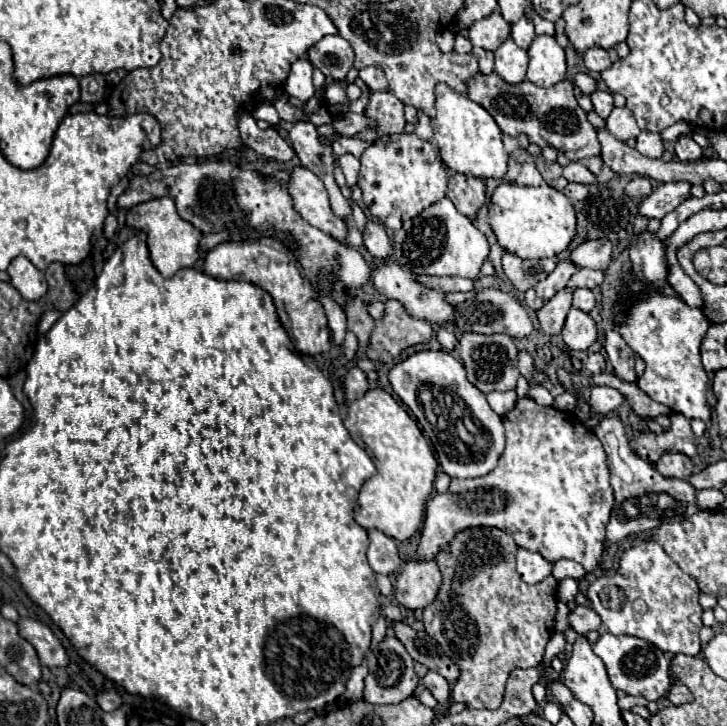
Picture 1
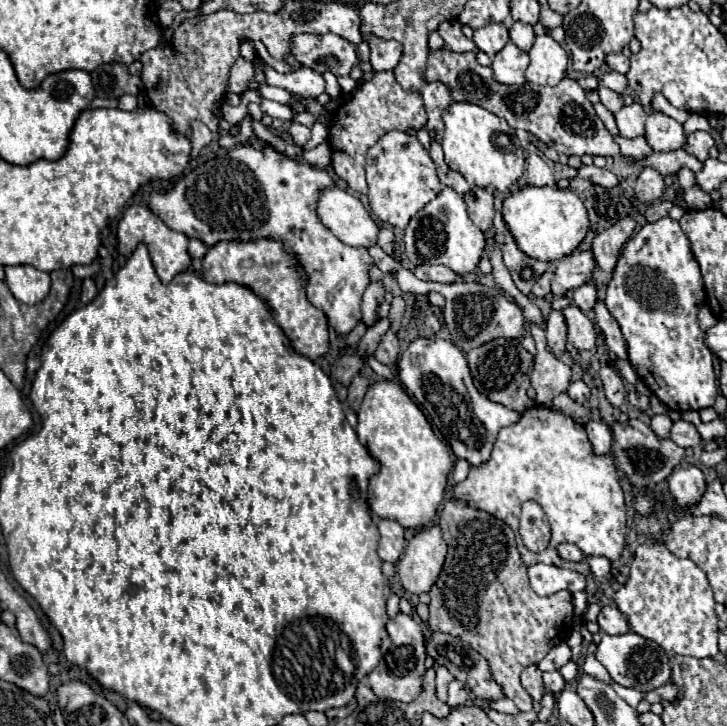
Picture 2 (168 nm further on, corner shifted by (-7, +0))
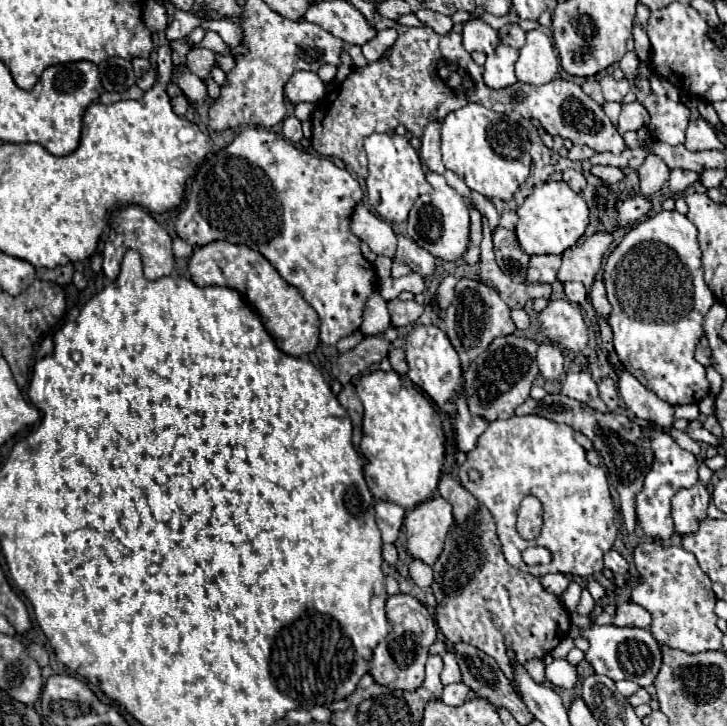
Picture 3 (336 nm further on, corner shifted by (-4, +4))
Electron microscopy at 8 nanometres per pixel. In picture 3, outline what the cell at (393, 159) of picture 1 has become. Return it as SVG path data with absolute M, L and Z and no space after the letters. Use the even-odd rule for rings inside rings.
M371 134L365 138L365 152L369 158L369 178L367 178L367 198L371 206L389 222L401 224L407 220L413 202L431 192L429 182L425 180L423 164L419 154L413 150L407 136L401 134Z

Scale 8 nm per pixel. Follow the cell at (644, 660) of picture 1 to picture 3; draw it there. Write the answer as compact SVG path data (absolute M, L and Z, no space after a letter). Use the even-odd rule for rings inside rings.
M591 626L587 630L589 650L585 660L593 666L595 674L609 676L611 680L631 680L647 688L655 682L661 668L661 646L649 630L643 628L619 628L619 626Z

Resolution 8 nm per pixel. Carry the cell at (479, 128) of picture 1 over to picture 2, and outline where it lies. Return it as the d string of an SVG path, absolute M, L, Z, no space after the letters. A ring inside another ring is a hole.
M458 102L450 104L448 110L444 112L444 156L446 164L460 172L470 186L480 186L480 188L496 188L500 192L508 192L518 178L524 172L524 150L516 138L516 132L508 126L504 118L494 116L492 112L468 104L468 102Z

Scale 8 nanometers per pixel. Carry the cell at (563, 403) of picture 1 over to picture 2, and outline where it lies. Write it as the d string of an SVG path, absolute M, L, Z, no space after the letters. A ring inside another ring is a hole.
M582 380L572 382L570 388L568 388L568 396L570 396L572 400L576 400L576 402L582 404L582 402L586 402L586 400L590 398L590 388L588 388L588 384L582 382Z

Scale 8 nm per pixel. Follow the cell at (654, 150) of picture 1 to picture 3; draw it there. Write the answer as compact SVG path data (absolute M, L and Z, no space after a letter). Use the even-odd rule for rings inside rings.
M649 94L643 102L649 112L649 132L655 140L667 144L683 144L689 122L689 108L681 102L671 102L665 96Z

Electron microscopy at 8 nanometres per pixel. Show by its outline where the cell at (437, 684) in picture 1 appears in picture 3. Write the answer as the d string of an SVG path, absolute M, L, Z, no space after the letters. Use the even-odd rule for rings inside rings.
M457 682L457 684L449 684L443 688L443 696L441 700L449 706L461 706L469 696L469 688L463 684L463 682Z

